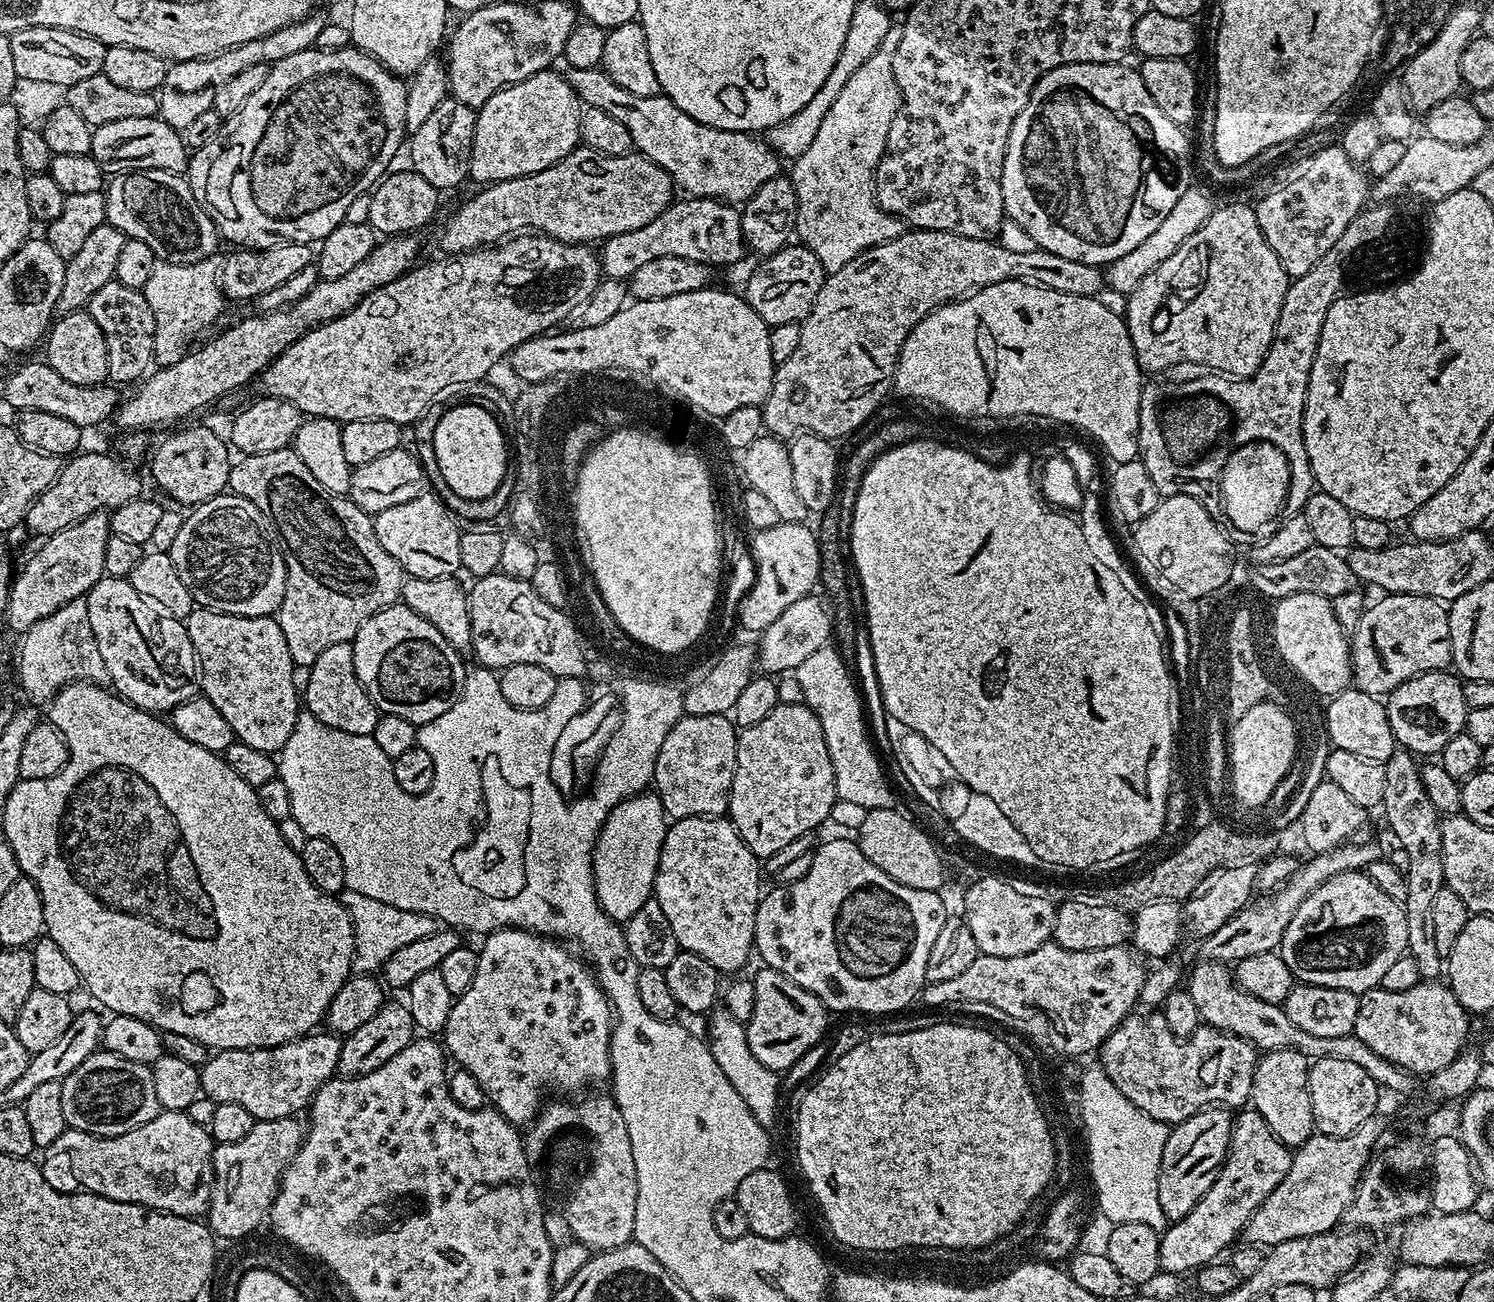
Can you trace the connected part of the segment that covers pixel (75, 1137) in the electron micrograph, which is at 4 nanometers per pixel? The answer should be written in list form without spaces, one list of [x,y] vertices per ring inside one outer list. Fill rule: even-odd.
[[[163,1110],[150,1122],[117,1136],[95,1136],[68,1128],[54,1146],[55,1151],[68,1155],[68,1168],[83,1191],[193,1218],[207,1213],[212,1197],[213,1147],[205,1125],[190,1122],[187,1112]]]

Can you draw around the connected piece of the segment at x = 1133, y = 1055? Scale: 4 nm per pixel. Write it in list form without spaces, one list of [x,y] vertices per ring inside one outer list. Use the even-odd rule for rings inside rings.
[[[1152,1010],[1147,1013],[1144,1024],[1134,1026],[1131,1019],[1120,1023],[1130,1030],[1130,1066],[1132,1066],[1132,1086],[1140,1088],[1140,1109],[1150,1118],[1169,1126],[1180,1124],[1203,1108],[1216,1105],[1229,1110],[1240,1110],[1249,1103],[1254,1082],[1254,1070],[1258,1059],[1258,1049],[1248,1040],[1238,1038],[1229,1032],[1201,1026],[1188,1039],[1181,1039],[1170,1030],[1163,1011]]]

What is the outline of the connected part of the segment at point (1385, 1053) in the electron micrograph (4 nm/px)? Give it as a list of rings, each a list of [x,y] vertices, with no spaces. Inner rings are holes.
[[[1421,982],[1410,990],[1371,988],[1360,996],[1356,1031],[1374,1054],[1420,1078],[1427,1078],[1458,1058],[1468,1040],[1470,1013],[1444,982]]]

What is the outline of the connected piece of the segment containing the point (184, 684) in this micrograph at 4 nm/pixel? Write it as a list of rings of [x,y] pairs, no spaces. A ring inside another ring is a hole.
[[[104,576],[89,590],[86,597],[90,614],[90,630],[94,630],[94,642],[98,642],[98,654],[106,666],[107,683],[119,695],[143,712],[168,714],[182,702],[193,700],[198,695],[198,657],[190,642],[185,621],[175,620],[146,602],[128,578]]]

